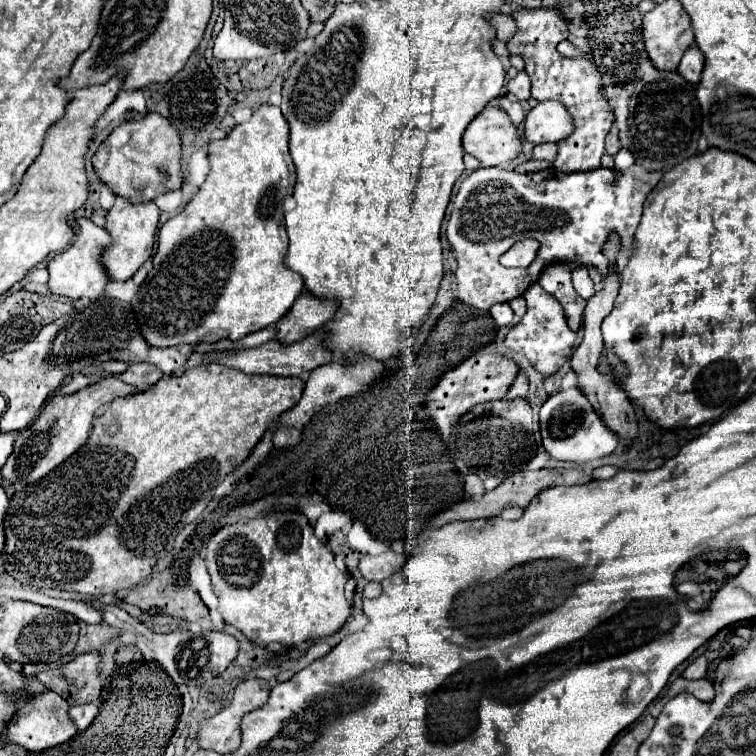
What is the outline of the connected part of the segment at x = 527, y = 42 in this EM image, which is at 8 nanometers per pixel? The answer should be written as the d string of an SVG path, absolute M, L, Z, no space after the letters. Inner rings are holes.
M532 9L512 13L518 31L506 43L512 55L520 55L526 63L526 73L532 79L532 97L536 101L560 101L572 115L574 131L558 141L558 157L554 161L556 169L564 173L586 173L600 169L600 157L604 155L604 139L614 123L612 109L602 97L602 81L596 65L588 59L568 59L556 51L562 39L568 39L568 21L556 9Z

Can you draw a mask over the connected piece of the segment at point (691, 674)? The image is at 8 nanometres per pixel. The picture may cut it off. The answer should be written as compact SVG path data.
M698 657L696 661L692 661L692 663L686 667L686 671L682 673L682 677L684 677L684 679L702 679L702 677L706 677L706 669L708 669L706 657Z

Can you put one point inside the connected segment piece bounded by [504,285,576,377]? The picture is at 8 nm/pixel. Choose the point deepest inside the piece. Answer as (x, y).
(543, 336)

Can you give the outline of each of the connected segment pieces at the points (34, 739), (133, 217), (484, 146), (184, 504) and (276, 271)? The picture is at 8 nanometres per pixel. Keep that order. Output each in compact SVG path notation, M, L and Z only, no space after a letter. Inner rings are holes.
M46 691L40 697L32 697L20 703L20 711L16 713L16 719L8 723L8 731L6 731L6 741L18 743L22 747L26 747L28 751L42 751L48 747L56 747L64 741L70 741L76 733L78 727L74 725L72 717L68 715L68 701L64 701L64 697L60 697L54 691Z
M116 197L114 207L106 215L106 229L112 235L112 245L104 251L102 257L102 263L106 265L106 271L112 281L130 279L138 271L138 267L152 255L158 219L160 219L160 209L154 201L130 203L126 197Z
M492 105L484 107L484 111L468 125L462 145L466 153L482 163L482 167L496 167L520 153L518 129L504 109Z
M208 363L208 365L198 365L192 369L186 369L180 377L174 375L164 375L158 383L152 385L152 389L146 389L144 393L134 393L126 397L114 399L96 419L94 429L90 439L84 443L80 453L74 453L68 461L64 461L56 471L52 471L44 481L38 481L36 485L28 485L24 491L16 491L14 497L10 499L10 507L6 513L4 521L4 531L8 537L8 549L4 551L4 565L10 575L14 575L18 581L34 587L56 587L64 591L78 591L78 593L88 593L88 595L102 595L102 593L114 593L120 589L130 589L144 581L156 563L166 557L172 547L174 547L174 537L190 519L188 515L184 517L184 509L202 509L208 505L208 501L214 495L214 489L218 483L224 481L224 477L236 469L242 461L248 459L256 443L262 439L266 429L288 409L292 409L304 391L304 381L300 377L278 377L278 375L248 375L242 373L234 367L226 367L222 363Z
M268 103L256 107L250 121L232 127L224 139L210 141L210 173L184 211L160 227L154 269L132 299L136 319L150 345L172 347L180 343L216 343L220 339L236 341L278 323L304 291L302 275L284 263L288 253L284 199L292 195L296 185L296 167L288 151L288 141L288 121L280 107Z

